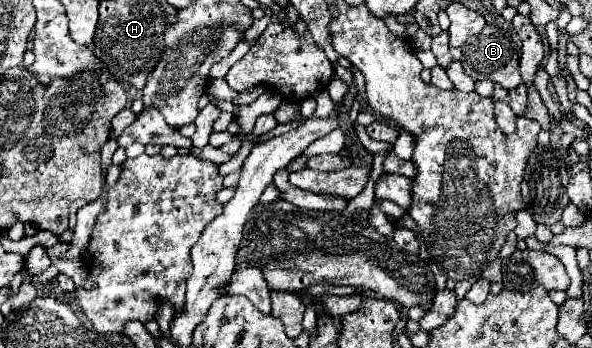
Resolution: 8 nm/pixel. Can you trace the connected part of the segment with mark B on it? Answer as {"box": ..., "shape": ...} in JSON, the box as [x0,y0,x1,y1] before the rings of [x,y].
{"box":[462,24,522,90],"shape":[[[486,24],[484,30],[476,36],[472,36],[464,46],[462,46],[462,66],[466,70],[468,76],[472,76],[474,80],[492,80],[498,82],[502,88],[512,90],[516,86],[522,84],[522,76],[518,72],[518,48],[510,36],[510,32],[504,32],[502,28],[494,26],[494,24]]]}

